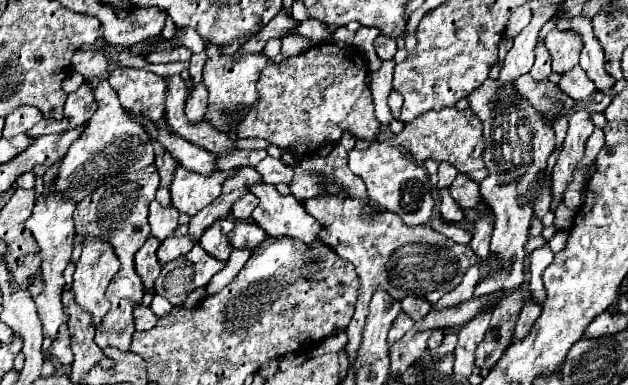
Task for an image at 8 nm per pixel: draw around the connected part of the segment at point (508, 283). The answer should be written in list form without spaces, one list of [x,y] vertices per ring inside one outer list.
[[[488,79],[470,97],[470,109],[484,123],[484,139],[488,151],[484,151],[484,161],[488,163],[488,179],[480,183],[482,199],[492,207],[496,215],[492,243],[490,243],[490,271],[484,275],[476,287],[476,297],[492,293],[508,293],[524,283],[524,243],[528,241],[528,229],[532,221],[532,211],[520,207],[516,197],[532,189],[536,177],[542,177],[548,157],[556,149],[556,135],[552,123],[536,111],[528,99],[520,97],[514,83],[496,83]]]

